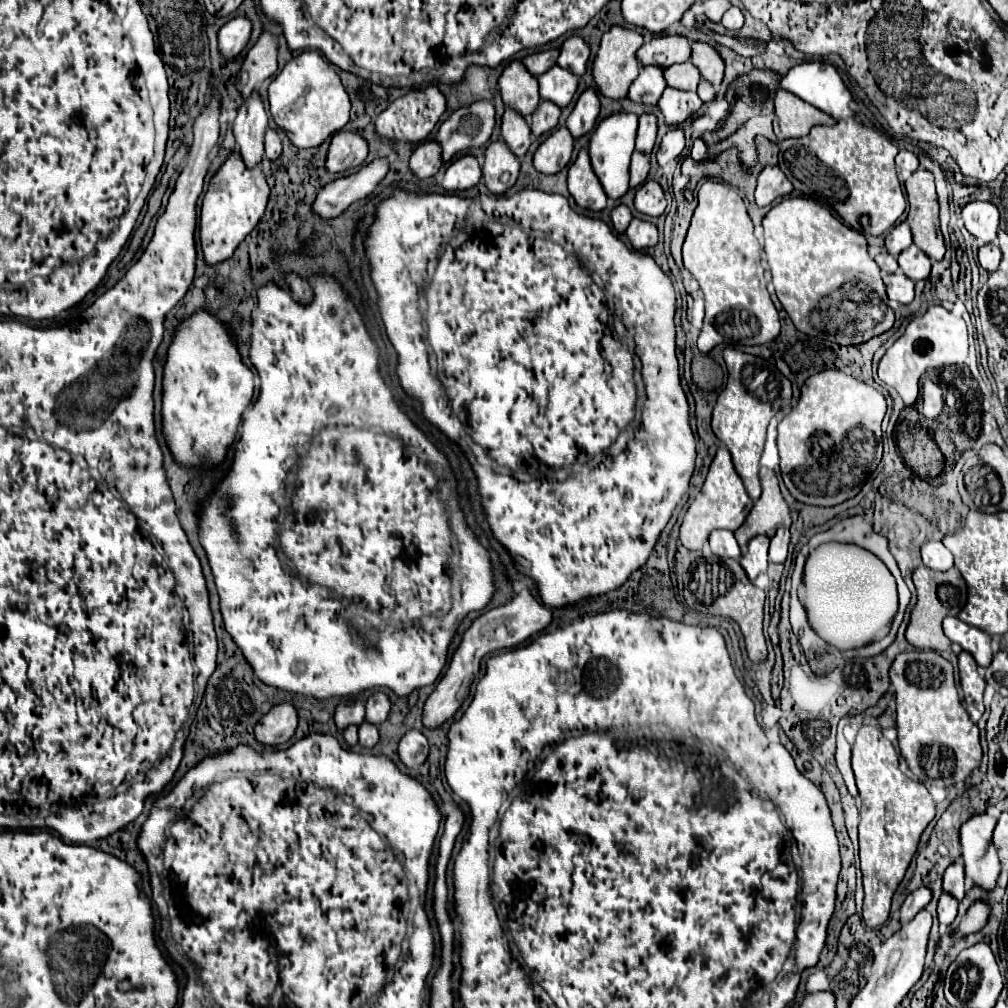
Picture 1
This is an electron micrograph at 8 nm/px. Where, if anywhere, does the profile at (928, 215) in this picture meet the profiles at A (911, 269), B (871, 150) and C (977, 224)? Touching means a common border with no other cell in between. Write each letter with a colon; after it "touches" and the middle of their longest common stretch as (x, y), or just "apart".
A: touches (923, 251)
B: touches (904, 192)
C: apart

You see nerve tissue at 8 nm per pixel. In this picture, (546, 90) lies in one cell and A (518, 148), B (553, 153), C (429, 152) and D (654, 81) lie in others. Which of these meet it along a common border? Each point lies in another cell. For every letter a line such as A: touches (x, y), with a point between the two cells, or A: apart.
A: apart
B: apart
C: apart
D: apart

